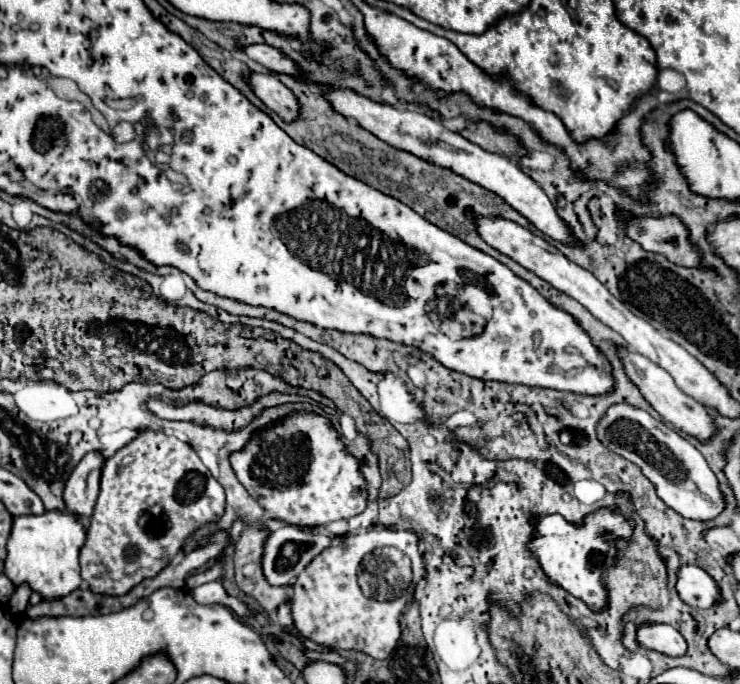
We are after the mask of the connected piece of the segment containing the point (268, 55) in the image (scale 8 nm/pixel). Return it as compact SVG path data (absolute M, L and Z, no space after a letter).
M248 46L248 48L244 48L244 52L254 62L262 64L264 68L268 68L272 72L292 74L292 70L296 70L296 66L292 66L290 58L284 58L284 54L280 54L280 50L272 50L270 46Z

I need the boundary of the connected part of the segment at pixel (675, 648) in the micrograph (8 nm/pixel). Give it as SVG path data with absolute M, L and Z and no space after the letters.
M644 624L638 628L638 642L648 648L662 652L666 656L684 656L686 640L684 636L668 624Z

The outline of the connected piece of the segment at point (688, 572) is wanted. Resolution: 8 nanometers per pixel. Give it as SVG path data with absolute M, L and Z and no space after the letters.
M682 566L676 590L680 598L694 608L712 608L720 602L720 588L710 574L698 566Z

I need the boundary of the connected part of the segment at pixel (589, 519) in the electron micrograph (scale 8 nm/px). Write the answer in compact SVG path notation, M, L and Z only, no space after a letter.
M614 506L598 508L582 518L580 524L568 522L560 514L546 514L532 520L534 532L528 540L528 550L532 558L538 560L548 582L560 586L572 596L580 598L592 612L602 612L608 608L608 594L604 586L604 572L618 562L618 542L630 542L636 522L624 518Z

